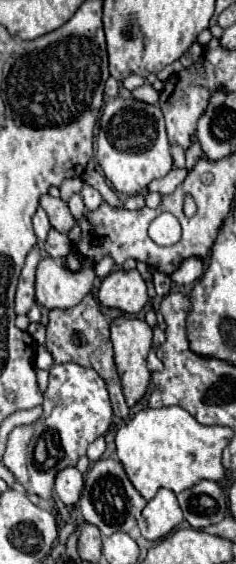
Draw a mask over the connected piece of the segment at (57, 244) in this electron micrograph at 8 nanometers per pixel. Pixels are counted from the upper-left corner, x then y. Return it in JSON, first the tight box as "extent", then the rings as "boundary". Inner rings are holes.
{"extent":[45,230,71,260],"boundary":[[[49,230],[49,236],[45,240],[45,250],[49,252],[51,258],[59,260],[61,256],[67,256],[71,252],[71,242],[69,242],[69,236],[67,234],[61,234],[57,230]]]}

